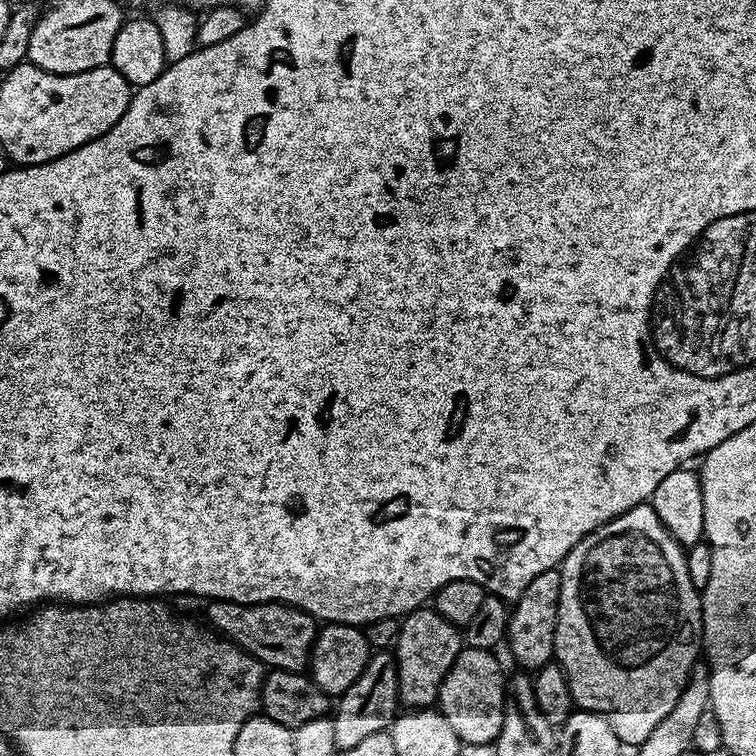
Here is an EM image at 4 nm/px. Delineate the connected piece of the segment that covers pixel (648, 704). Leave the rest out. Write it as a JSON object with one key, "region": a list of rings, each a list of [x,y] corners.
{"region":[[[645,502],[626,510],[626,514],[598,526],[598,530],[586,534],[586,538],[582,538],[582,542],[578,542],[578,546],[574,546],[574,550],[570,550],[570,554],[564,559],[564,563],[560,565],[558,571],[560,574],[560,605],[556,619],[554,656],[560,667],[564,669],[564,677],[568,679],[573,705],[577,709],[597,712],[599,716],[606,717],[614,734],[618,734],[621,745],[638,746],[642,742],[646,742],[646,737],[654,731],[654,726],[658,726],[658,722],[662,722],[662,718],[666,718],[666,714],[670,714],[670,710],[674,710],[674,702],[678,702],[678,694],[682,694],[690,670],[698,662],[699,656],[696,655],[701,655],[702,652],[704,638],[702,596],[696,590],[693,582],[690,582],[685,549],[681,548],[680,543],[668,533],[666,526],[662,526],[662,518],[658,518],[651,503]]]}

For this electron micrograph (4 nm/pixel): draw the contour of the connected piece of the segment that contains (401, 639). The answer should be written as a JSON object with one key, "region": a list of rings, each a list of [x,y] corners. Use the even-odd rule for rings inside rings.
{"region":[[[421,606],[403,617],[399,621],[394,641],[399,703],[408,710],[433,707],[439,701],[442,682],[450,666],[454,666],[460,651],[462,651],[461,629],[439,616],[435,607]]]}

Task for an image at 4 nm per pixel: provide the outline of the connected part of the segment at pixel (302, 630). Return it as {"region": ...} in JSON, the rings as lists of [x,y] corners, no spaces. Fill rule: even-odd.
{"region":[[[214,600],[207,607],[208,620],[213,624],[211,627],[244,652],[249,652],[255,660],[260,661],[269,669],[281,672],[300,672],[309,667],[318,624],[301,608],[278,603],[231,604],[228,600]]]}

